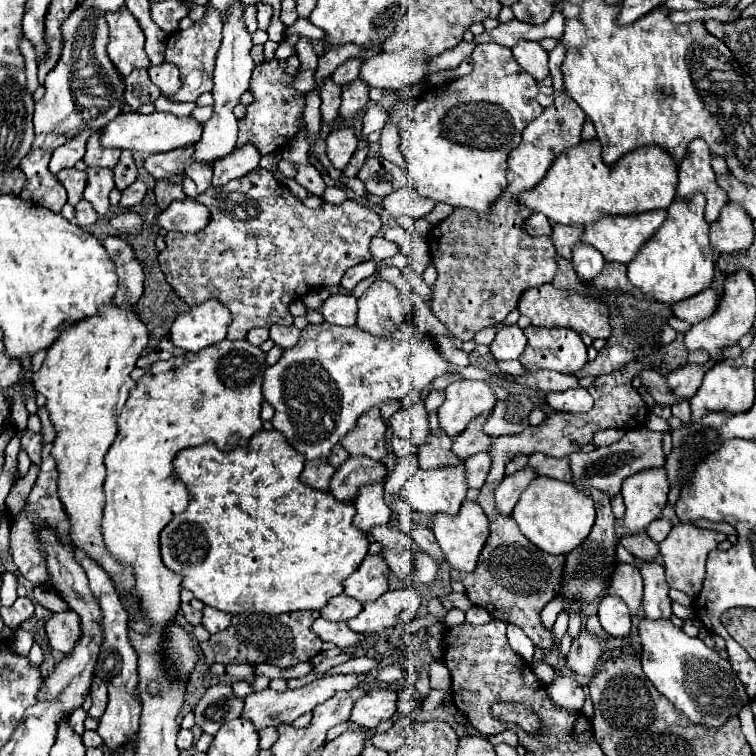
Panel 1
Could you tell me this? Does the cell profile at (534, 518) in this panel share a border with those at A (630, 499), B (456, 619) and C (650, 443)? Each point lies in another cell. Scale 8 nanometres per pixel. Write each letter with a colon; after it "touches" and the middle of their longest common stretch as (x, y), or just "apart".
A: apart
B: apart
C: touches (577, 488)

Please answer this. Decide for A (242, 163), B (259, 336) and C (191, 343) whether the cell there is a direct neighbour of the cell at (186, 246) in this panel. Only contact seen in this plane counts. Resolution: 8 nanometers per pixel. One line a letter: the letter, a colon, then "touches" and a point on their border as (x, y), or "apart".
A: touches (235, 178)
B: touches (254, 327)
C: touches (224, 306)

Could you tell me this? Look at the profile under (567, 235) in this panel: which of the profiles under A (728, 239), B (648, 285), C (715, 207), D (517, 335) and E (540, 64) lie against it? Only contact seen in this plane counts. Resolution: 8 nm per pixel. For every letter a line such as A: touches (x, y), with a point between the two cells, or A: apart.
A: apart
B: apart
C: apart
D: apart
E: apart

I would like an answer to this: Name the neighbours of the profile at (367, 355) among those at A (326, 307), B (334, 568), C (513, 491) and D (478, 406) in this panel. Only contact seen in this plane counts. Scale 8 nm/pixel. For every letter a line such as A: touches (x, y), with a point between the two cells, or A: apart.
A: touches (339, 324)
B: touches (290, 444)
C: apart
D: touches (472, 379)

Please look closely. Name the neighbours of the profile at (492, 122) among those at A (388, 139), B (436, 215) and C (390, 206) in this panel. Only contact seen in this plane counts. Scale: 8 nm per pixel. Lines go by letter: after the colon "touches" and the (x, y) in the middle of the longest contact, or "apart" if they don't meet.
A: touches (398, 147)
B: touches (445, 203)
C: touches (420, 194)

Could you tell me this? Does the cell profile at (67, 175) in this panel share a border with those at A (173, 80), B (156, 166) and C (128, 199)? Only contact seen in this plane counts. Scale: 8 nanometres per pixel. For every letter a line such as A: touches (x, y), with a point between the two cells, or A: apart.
A: apart
B: apart
C: apart

